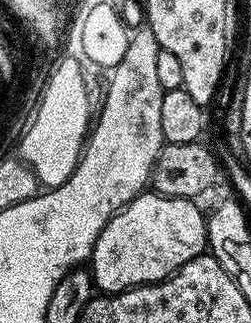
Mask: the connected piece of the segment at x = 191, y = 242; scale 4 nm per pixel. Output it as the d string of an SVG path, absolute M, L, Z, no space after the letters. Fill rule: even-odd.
M144 190L131 199L101 230L95 248L91 252L89 271L94 287L103 294L124 292L142 284L156 284L171 276L185 262L204 255L208 247L207 216L194 199L160 196L154 190Z

